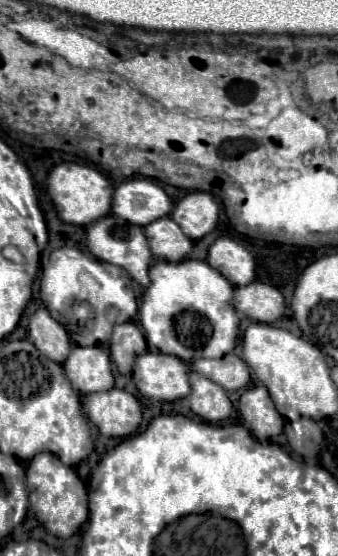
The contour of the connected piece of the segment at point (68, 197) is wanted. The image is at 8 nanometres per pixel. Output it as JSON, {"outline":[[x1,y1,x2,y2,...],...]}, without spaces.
{"outline":[[63,162,55,166,49,174,47,180,47,190,51,194,51,200,55,204,55,210,59,212,59,218,67,224,77,224,77,226,89,226,109,214,111,210,111,196,113,196,113,186,111,182,97,172,95,168,77,164,77,162]]}

